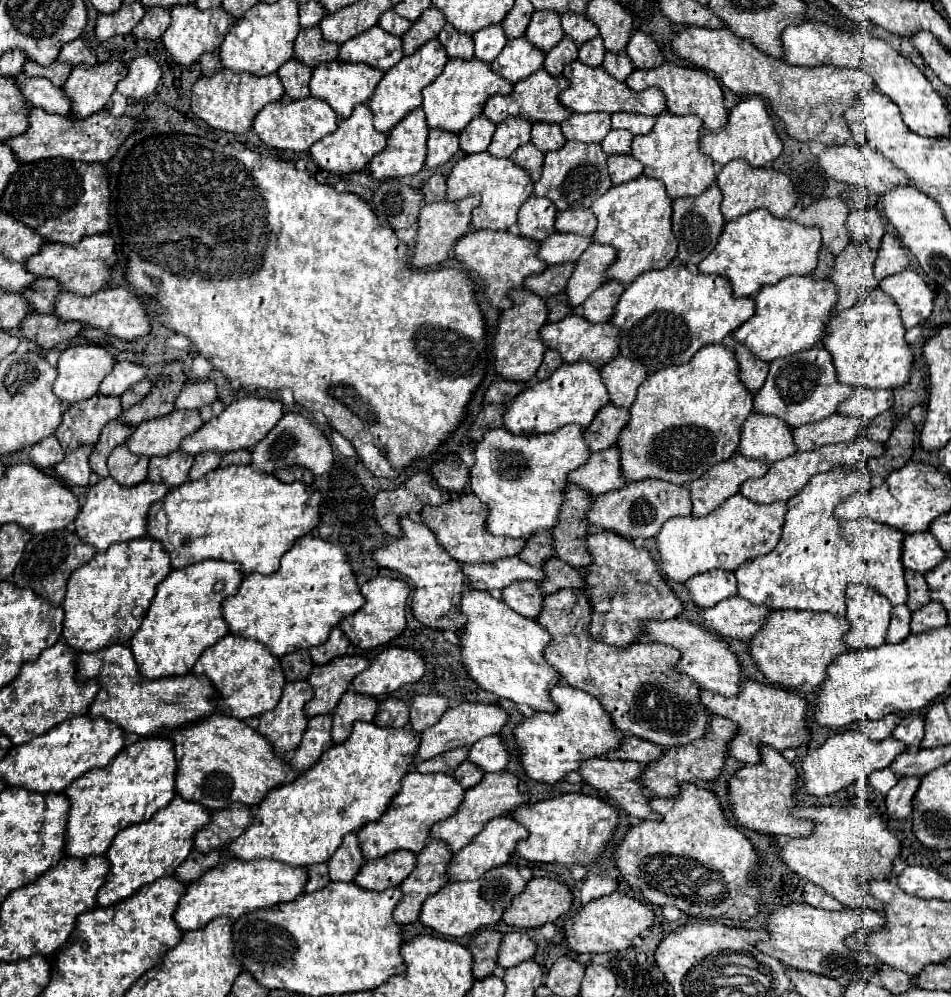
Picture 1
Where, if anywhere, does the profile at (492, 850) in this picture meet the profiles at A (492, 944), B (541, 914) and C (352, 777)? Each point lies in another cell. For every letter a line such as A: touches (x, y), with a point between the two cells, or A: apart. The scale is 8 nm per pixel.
A: apart
B: apart
C: apart

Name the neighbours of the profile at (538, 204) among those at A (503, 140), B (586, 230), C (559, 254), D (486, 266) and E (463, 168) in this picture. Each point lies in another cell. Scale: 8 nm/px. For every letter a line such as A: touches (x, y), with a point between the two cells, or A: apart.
A: apart
B: touches (554, 221)
C: touches (547, 237)
D: touches (529, 238)
E: touches (520, 206)

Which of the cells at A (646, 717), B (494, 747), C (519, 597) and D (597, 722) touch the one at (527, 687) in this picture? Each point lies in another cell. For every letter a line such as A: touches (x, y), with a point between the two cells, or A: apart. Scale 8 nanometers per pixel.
A: touches (546, 647)
B: apart
C: touches (512, 608)
D: touches (550, 699)

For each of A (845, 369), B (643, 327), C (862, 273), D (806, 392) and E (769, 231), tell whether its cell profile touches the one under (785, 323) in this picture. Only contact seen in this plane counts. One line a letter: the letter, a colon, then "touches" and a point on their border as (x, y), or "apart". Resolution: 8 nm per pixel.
A: touches (825, 329)
B: touches (747, 319)
C: touches (836, 293)
D: touches (794, 352)
E: touches (777, 281)

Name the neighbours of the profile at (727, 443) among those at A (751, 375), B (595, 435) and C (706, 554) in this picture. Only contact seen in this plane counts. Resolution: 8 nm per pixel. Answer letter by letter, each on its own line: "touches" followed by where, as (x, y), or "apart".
A: touches (737, 371)
B: touches (623, 427)
C: apart

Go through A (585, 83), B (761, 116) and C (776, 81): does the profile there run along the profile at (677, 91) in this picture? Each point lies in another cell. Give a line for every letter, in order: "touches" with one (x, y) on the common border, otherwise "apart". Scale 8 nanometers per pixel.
A: touches (648, 88)
B: touches (722, 128)
C: touches (710, 74)

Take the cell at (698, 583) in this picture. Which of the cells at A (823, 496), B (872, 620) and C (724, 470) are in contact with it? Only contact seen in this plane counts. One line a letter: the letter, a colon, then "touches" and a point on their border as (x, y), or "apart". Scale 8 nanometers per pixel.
A: touches (736, 582)
B: apart
C: apart

